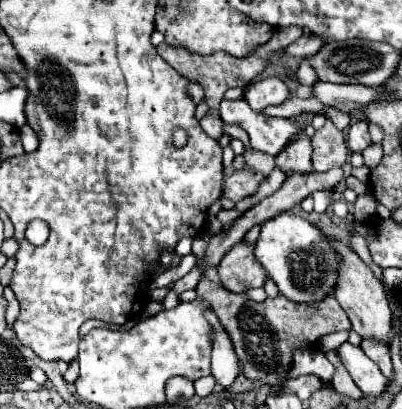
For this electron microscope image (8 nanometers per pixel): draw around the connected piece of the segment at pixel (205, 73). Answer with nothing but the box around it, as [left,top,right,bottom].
[156,28,304,110]

